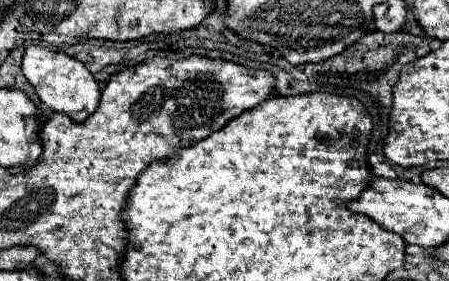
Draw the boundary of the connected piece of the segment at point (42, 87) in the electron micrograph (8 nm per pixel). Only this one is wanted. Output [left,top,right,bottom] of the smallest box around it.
[22,45,100,123]

